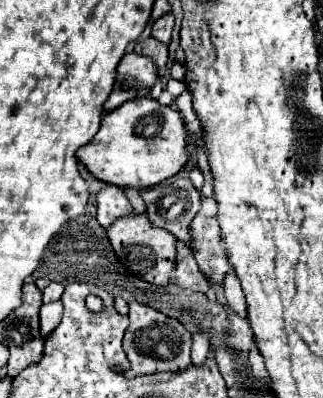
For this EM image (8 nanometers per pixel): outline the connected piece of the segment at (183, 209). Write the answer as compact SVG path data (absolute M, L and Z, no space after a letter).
M185 173L175 177L175 189L151 189L143 193L145 213L155 227L163 227L165 231L179 237L185 245L191 245L191 219L201 207L199 191L193 187Z

